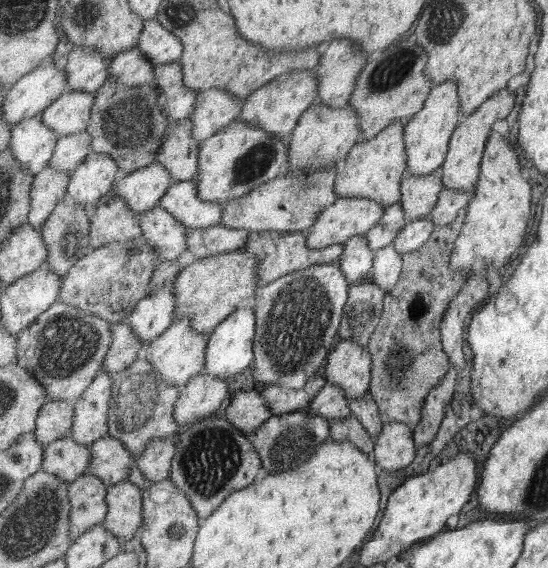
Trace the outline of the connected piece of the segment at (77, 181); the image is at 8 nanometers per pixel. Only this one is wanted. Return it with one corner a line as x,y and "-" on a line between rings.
93,151
70,177
68,200
92,207
115,189
113,183
119,168
111,154

